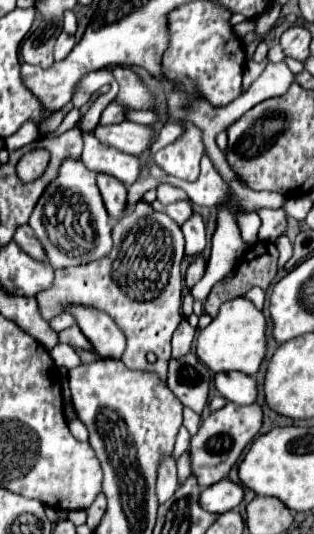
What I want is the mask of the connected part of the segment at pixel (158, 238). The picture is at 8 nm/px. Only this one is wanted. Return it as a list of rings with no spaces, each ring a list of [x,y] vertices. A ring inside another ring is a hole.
[[[137,203],[137,207],[135,207],[129,215],[125,215],[125,219],[121,219],[121,223],[117,223],[117,225],[113,227],[113,251],[111,251],[105,259],[99,259],[97,263],[89,263],[89,265],[70,266],[67,267],[67,269],[57,269],[57,271],[55,271],[55,283],[53,283],[53,287],[51,287],[49,291],[41,291],[41,295],[37,295],[39,311],[41,311],[43,319],[49,321],[51,317],[55,317],[55,315],[61,313],[61,307],[63,307],[65,303],[77,303],[75,299],[81,299],[79,303],[83,303],[83,305],[93,305],[93,307],[97,307],[97,309],[109,313],[109,315],[115,319],[115,323],[119,323],[119,327],[123,329],[123,333],[127,335],[127,349],[125,349],[125,353],[123,353],[123,357],[121,357],[121,361],[125,363],[125,367],[129,367],[129,369],[133,369],[133,371],[155,373],[155,375],[159,375],[159,379],[161,379],[163,383],[167,383],[167,363],[169,363],[169,359],[171,359],[171,335],[173,335],[173,331],[179,327],[179,323],[181,323],[181,319],[183,319],[183,315],[181,315],[181,289],[183,289],[181,259],[183,259],[183,249],[185,249],[185,239],[183,239],[183,235],[181,235],[181,227],[179,227],[171,217],[167,217],[165,213],[155,211],[151,205],[147,205],[147,203]],[[151,355],[155,357],[155,361],[149,361]]]

